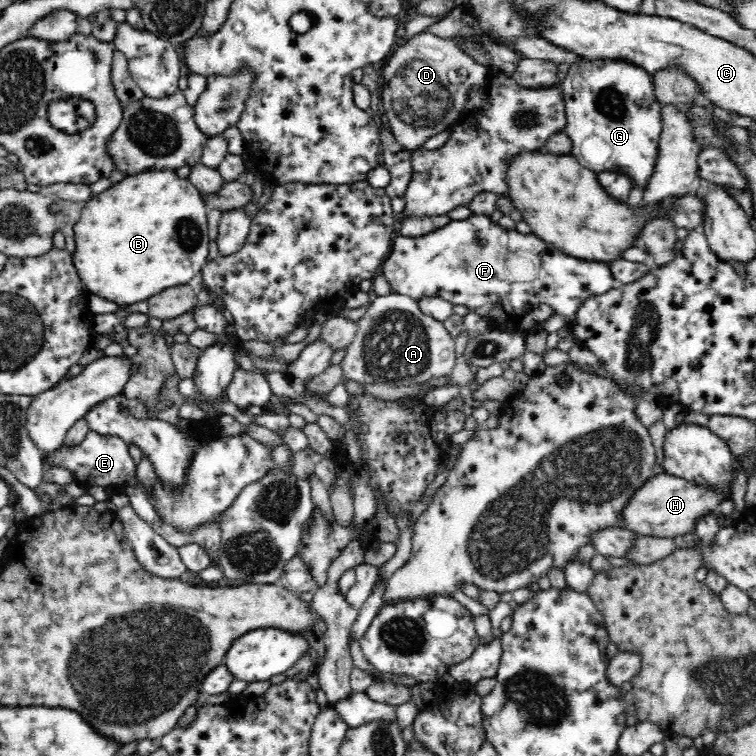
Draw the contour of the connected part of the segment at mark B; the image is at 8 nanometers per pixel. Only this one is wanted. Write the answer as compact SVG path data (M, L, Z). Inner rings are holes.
M152 170L134 176L126 175L120 182L113 183L111 187L103 192L94 193L92 198L86 201L85 204L84 210L81 211L80 217L73 226L75 248L71 256L73 269L78 272L80 283L86 287L90 295L96 295L98 298L118 305L118 307L148 301L150 296L154 297L156 294L162 293L163 290L194 283L203 266L208 262L208 245L210 245L208 227L206 226L208 210L201 199L201 192L194 188L194 185L187 178L178 177L174 170Z

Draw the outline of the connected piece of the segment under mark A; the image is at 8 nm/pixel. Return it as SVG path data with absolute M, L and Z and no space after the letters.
M405 295L372 297L368 304L339 366L346 381L398 388L449 376L458 358L455 338L443 322L423 314L417 301Z

